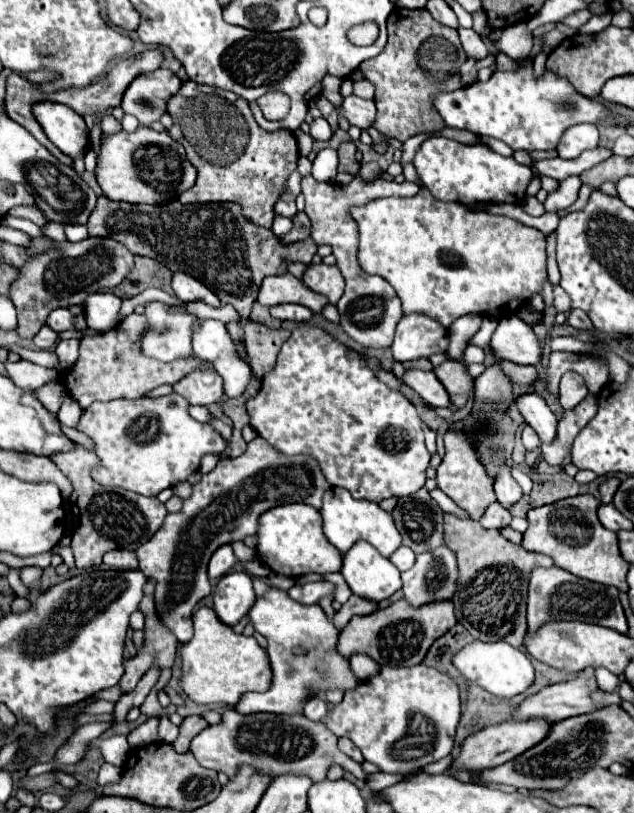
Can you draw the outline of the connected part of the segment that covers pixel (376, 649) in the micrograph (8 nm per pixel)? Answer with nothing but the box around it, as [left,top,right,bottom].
[337,599,457,667]

